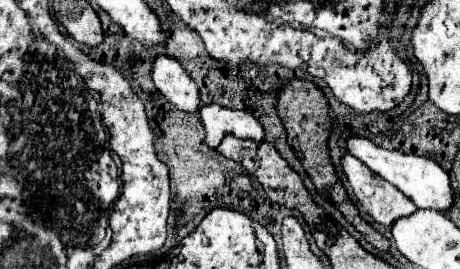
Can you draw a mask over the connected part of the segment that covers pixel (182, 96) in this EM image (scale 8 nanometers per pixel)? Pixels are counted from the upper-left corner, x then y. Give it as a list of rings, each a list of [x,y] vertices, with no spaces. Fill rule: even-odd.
[[[157,56],[153,64],[153,82],[167,102],[171,102],[181,112],[193,114],[199,110],[199,88],[175,58]]]

